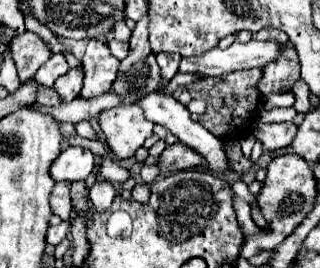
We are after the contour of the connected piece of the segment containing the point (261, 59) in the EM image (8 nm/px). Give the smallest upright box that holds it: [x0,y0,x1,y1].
[179,41,283,77]

